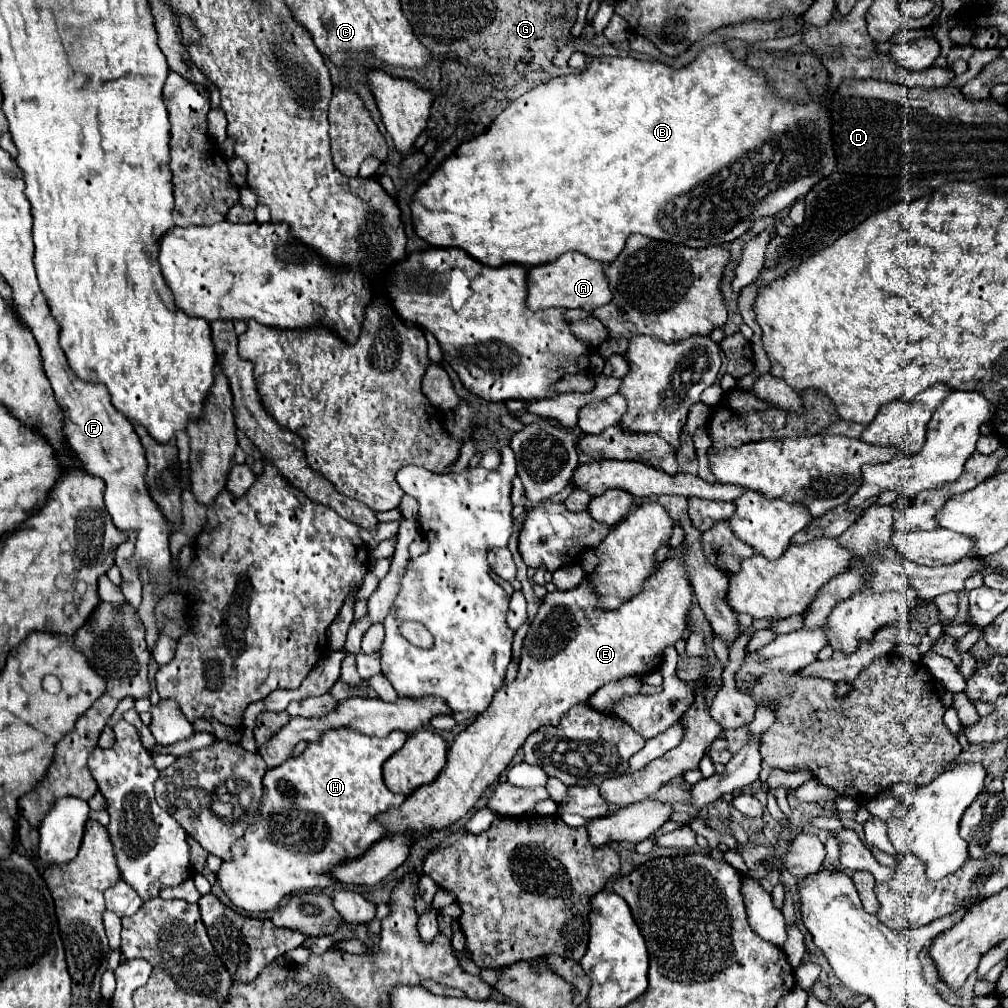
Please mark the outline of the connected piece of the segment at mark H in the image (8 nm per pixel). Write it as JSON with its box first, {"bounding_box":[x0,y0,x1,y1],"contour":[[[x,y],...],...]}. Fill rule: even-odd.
{"bounding_box":[217,729,407,913],"contour":[[[331,729],[323,733],[319,743],[309,743],[303,755],[287,759],[287,763],[269,769],[263,777],[261,809],[245,835],[235,841],[235,859],[223,863],[217,875],[233,905],[245,911],[261,913],[271,911],[285,895],[295,891],[337,885],[339,881],[331,875],[331,871],[345,861],[363,857],[373,843],[381,841],[387,835],[387,829],[377,821],[377,815],[407,799],[405,795],[391,793],[383,783],[383,763],[403,747],[405,739],[405,731],[393,731],[387,737],[369,737],[351,729]]]}

